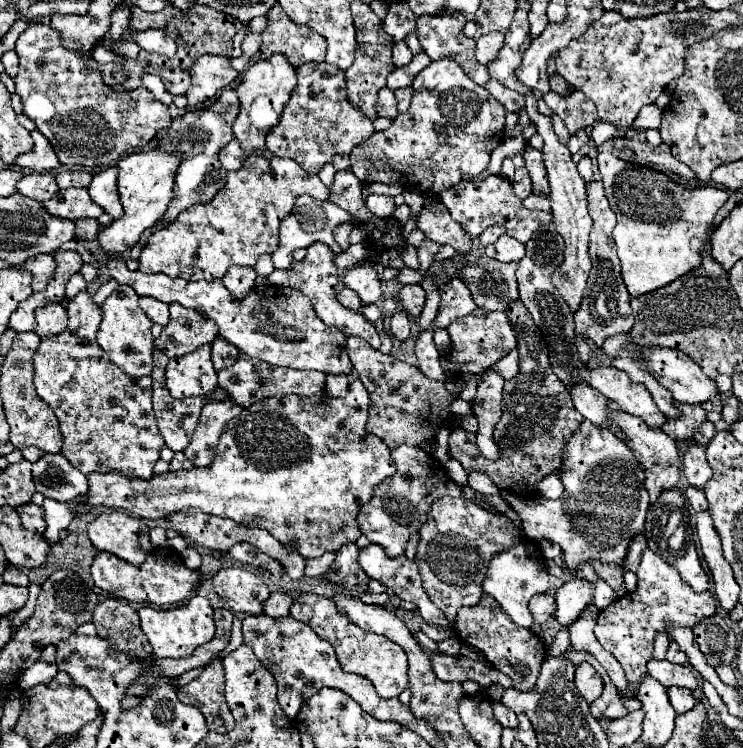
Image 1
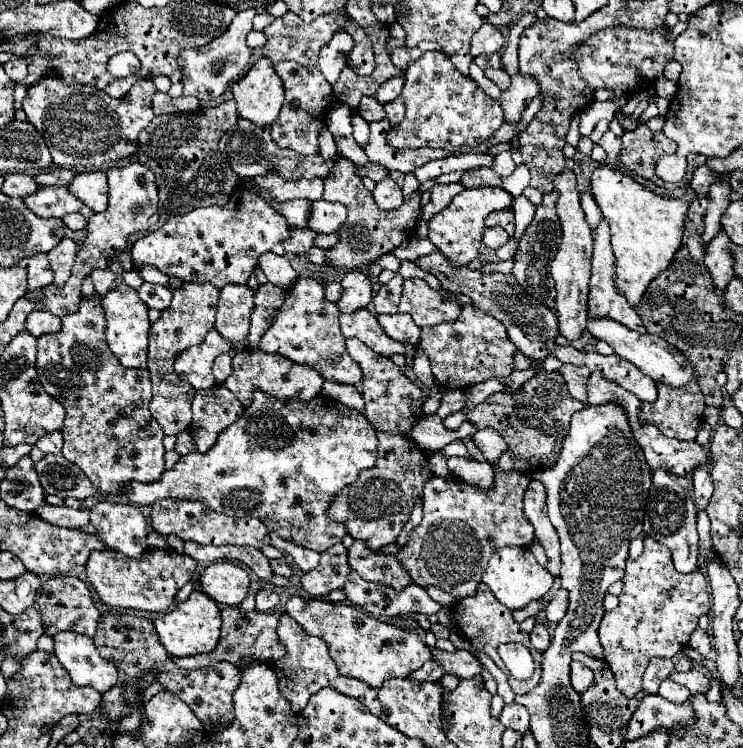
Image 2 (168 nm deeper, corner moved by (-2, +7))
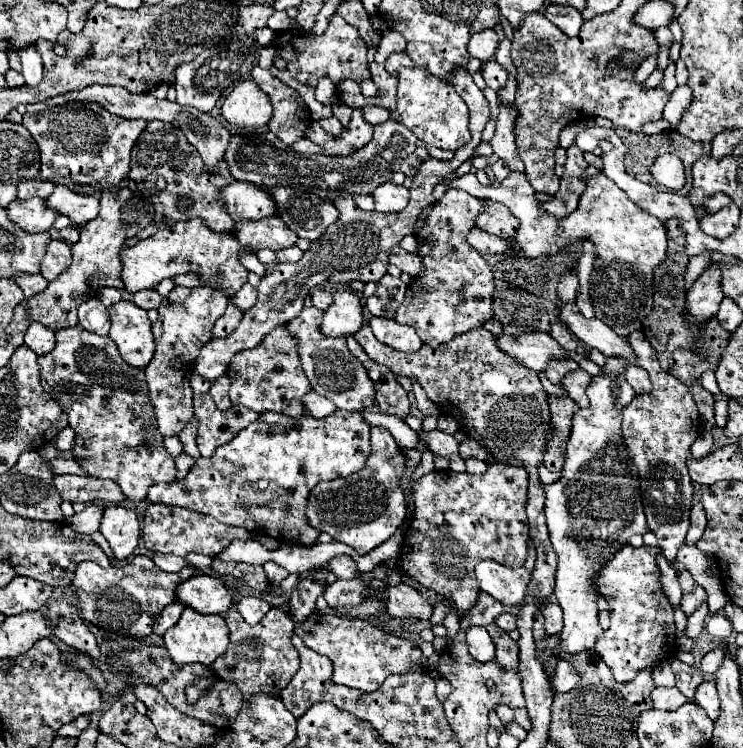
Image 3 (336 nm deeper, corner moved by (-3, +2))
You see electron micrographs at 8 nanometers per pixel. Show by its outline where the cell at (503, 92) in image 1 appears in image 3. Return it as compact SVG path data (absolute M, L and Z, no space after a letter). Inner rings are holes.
M487 62L483 64L483 76L489 88L493 88L495 92L501 92L507 84L507 72L503 66L499 66L497 62Z

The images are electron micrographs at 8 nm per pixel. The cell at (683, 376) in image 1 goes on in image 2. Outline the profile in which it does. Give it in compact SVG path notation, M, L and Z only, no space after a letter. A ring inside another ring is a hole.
M588 319L586 331L600 341L606 341L616 355L624 357L626 361L634 363L642 373L646 373L648 377L652 377L654 381L666 381L668 385L686 385L688 381L696 381L694 377L694 369L690 369L690 365L686 365L686 357L682 357L676 349L670 349L670 345L662 343L660 337L654 337L650 333L640 335L634 333L630 329L626 329L622 323L614 321L614 319Z

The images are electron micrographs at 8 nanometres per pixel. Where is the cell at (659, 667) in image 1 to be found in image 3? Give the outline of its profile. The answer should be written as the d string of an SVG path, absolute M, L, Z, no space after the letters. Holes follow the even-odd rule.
M705 680L695 690L695 704L701 706L711 720L719 718L719 698L713 680Z

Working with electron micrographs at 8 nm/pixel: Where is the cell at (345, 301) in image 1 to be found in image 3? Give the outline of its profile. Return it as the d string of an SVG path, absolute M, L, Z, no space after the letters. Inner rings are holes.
M313 290L311 300L315 302L315 306L319 310L327 310L331 306L331 302L333 302L333 294L329 290Z

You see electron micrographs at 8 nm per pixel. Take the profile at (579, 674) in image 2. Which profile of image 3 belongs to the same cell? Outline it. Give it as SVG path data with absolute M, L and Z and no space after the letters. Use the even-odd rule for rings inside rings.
M567 660L559 662L557 664L557 670L555 670L555 678L553 678L553 688L557 692L569 692L577 684L579 684L577 670L573 670L573 666Z

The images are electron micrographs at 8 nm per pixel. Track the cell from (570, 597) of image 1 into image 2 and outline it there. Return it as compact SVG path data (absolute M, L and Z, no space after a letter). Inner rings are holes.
M558 589L552 597L552 601L548 603L548 607L544 609L546 613L546 621L550 623L558 623L562 619L562 613L566 613L566 589Z

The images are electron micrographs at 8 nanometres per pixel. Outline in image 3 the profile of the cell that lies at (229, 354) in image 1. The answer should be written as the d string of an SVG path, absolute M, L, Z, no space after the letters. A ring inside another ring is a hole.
M223 374L213 382L213 386L209 390L209 394L213 396L219 410L227 410L231 406L231 402L229 402L229 386L231 386L231 378L227 378L227 374Z

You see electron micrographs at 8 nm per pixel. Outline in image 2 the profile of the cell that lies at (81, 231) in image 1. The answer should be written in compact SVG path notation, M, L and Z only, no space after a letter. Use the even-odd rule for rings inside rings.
M70 213L62 221L64 221L64 227L68 227L72 231L82 231L86 227L86 219L80 213Z

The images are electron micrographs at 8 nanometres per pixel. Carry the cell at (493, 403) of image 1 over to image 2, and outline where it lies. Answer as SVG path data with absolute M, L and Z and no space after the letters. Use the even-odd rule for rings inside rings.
M482 429L474 433L472 440L494 467L494 485L490 489L478 489L452 475L430 477L422 491L424 519L414 527L408 543L396 553L396 559L408 571L412 583L440 587L456 599L476 593L476 585L494 551L510 545L526 547L534 539L534 527L522 511L522 497L530 479L526 473L502 471L496 467L496 461L508 449L502 435L492 429Z

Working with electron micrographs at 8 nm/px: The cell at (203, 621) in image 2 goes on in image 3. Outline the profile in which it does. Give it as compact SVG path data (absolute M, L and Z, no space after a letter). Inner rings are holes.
M185 608L179 622L169 628L163 636L165 646L169 650L169 656L175 664L189 664L189 662L201 662L205 666L211 666L217 656L221 656L227 650L229 644L229 630L225 626L223 616L215 614L199 614L197 610Z

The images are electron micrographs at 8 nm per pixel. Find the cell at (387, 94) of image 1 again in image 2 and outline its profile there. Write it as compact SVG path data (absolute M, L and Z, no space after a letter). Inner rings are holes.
M362 97L356 113L358 113L366 123L374 123L374 121L382 121L382 119L384 119L384 107L378 105L378 101L374 101L372 97Z

